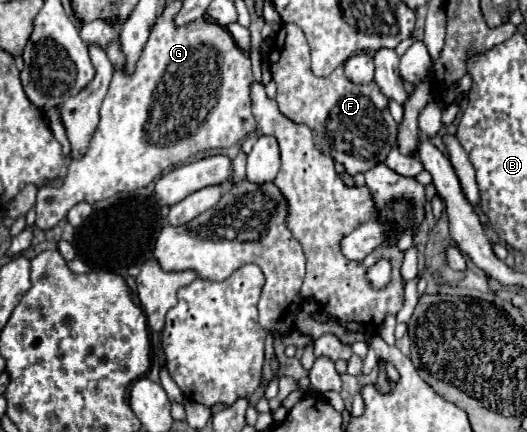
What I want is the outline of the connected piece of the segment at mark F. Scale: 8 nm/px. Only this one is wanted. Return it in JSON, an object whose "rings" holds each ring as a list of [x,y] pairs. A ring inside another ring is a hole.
{"rings":[[[284,23],[280,27],[280,31],[276,33],[276,37],[274,37],[274,49],[272,49],[270,57],[268,57],[268,65],[270,65],[272,81],[278,87],[276,103],[278,103],[280,113],[286,115],[294,123],[308,125],[312,129],[312,133],[314,133],[314,141],[316,141],[318,149],[322,153],[326,153],[334,161],[342,163],[350,175],[366,173],[374,165],[386,161],[392,145],[396,143],[398,125],[396,125],[396,121],[392,119],[392,115],[388,111],[388,99],[380,93],[380,89],[378,89],[378,85],[374,81],[364,83],[364,85],[356,85],[356,83],[352,83],[344,75],[342,67],[338,67],[328,77],[314,77],[314,73],[310,71],[306,37],[304,37],[302,29],[298,25],[292,25],[292,23]]]}

